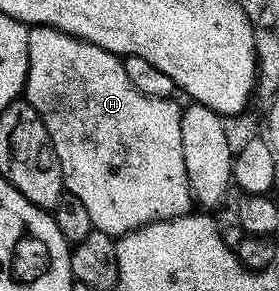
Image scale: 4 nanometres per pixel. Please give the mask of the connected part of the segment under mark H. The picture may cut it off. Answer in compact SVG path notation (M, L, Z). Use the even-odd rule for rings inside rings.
M32 27L29 31L29 70L25 85L25 98L31 103L33 110L37 110L41 122L45 122L45 130L49 130L49 138L53 142L53 150L57 154L57 162L61 162L64 189L70 195L81 198L94 231L104 232L118 238L151 223L152 220L172 220L178 216L186 216L192 211L193 197L185 168L185 154L181 152L181 118L183 114L180 105L175 105L176 101L171 98L162 100L141 94L141 90L137 90L137 86L133 86L133 82L129 82L129 74L125 74L122 59L115 53L96 44L90 44L87 40L78 40L75 36L58 32L56 28Z

